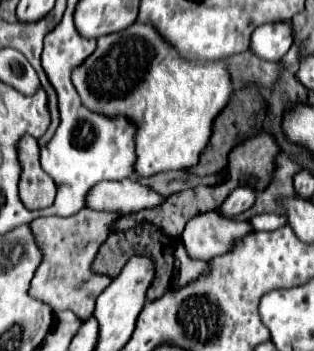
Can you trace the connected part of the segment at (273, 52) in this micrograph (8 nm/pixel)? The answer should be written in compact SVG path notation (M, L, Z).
M263 23L251 35L251 53L265 61L281 61L293 45L293 29L289 23Z

